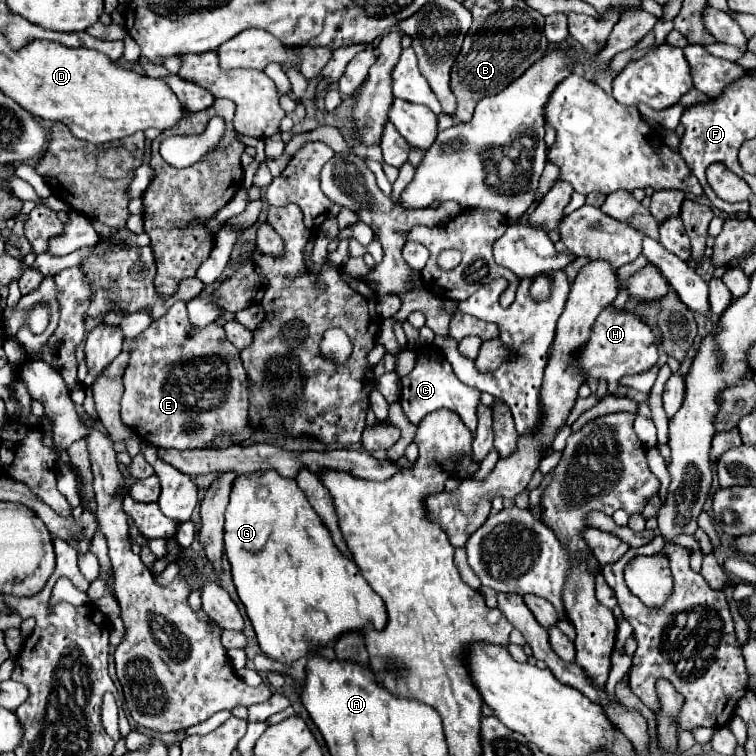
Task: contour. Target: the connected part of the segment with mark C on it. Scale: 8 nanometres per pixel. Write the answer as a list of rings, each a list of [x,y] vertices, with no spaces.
[[[423,349],[419,355],[417,355],[417,363],[415,363],[415,369],[403,379],[403,391],[401,391],[401,407],[407,415],[407,419],[413,423],[413,425],[419,425],[419,421],[437,411],[437,409],[451,409],[455,411],[465,427],[475,433],[477,429],[477,405],[479,405],[479,395],[481,391],[475,391],[475,387],[467,387],[465,383],[461,383],[455,373],[453,373],[453,367],[451,363],[447,363],[447,359],[437,353],[437,351],[429,351],[429,349]]]

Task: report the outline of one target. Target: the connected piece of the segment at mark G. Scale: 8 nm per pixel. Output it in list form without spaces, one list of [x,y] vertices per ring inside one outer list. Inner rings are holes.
[[[257,471],[239,475],[231,489],[231,503],[225,511],[225,551],[231,563],[233,583],[253,623],[261,651],[291,667],[311,649],[321,649],[337,641],[343,633],[361,631],[367,623],[381,631],[387,625],[383,599],[359,575],[357,565],[339,553],[319,515],[309,505],[295,479],[283,479],[277,471]]]

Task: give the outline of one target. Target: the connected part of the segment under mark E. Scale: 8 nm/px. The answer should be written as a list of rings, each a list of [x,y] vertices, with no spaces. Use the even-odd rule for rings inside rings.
[[[177,301],[165,315],[165,319],[159,319],[151,323],[141,335],[135,337],[131,351],[131,361],[127,365],[127,371],[123,375],[125,393],[121,399],[121,421],[131,427],[145,443],[151,443],[161,449],[211,449],[213,439],[217,435],[229,435],[233,445],[241,445],[247,441],[253,432],[247,419],[247,407],[249,407],[249,383],[243,369],[243,363],[239,359],[239,351],[228,341],[221,327],[207,325],[203,329],[193,327],[187,323],[186,303]],[[187,423],[197,423],[199,429],[195,433],[187,433],[183,427]]]

